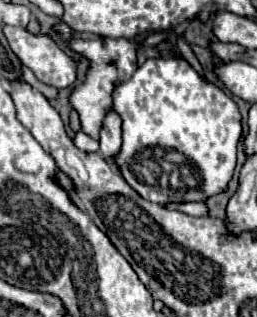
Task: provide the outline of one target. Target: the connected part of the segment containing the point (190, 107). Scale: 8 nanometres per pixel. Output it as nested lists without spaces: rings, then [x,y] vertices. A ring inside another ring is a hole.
[[[151,58],[143,66],[137,68],[137,72],[123,84],[119,84],[113,92],[113,110],[123,118],[123,146],[117,156],[119,170],[127,184],[137,190],[145,200],[165,204],[169,200],[205,200],[221,190],[227,188],[227,182],[233,174],[235,160],[237,160],[237,144],[241,140],[241,114],[235,106],[235,102],[217,86],[203,82],[201,76],[189,66],[187,60],[183,58]],[[153,148],[167,148],[167,150],[177,150],[181,152],[191,166],[195,166],[195,172],[199,174],[199,186],[197,190],[185,190],[185,192],[175,192],[171,188],[163,186],[153,186],[143,180],[143,172],[151,172],[151,158],[149,152]]]

